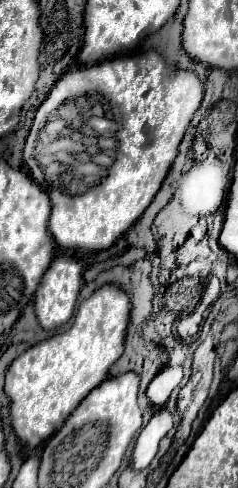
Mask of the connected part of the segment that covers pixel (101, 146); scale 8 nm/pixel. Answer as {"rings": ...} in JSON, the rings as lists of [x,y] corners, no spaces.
{"rings":[[[155,50],[69,70],[39,106],[23,146],[31,178],[51,198],[49,232],[53,240],[61,248],[105,250],[127,232],[159,192],[201,100],[203,84],[197,74],[169,66]]]}

